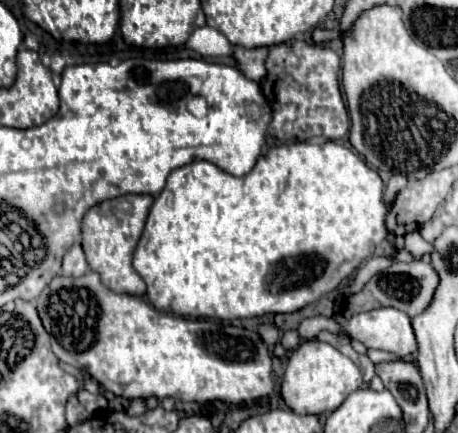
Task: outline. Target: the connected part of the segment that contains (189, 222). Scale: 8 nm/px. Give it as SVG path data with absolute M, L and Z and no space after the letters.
M293 142L293 144L279 144L269 148L263 156L257 158L257 164L253 170L245 176L231 176L217 168L215 164L207 160L195 160L187 166L181 166L171 172L167 178L167 186L163 192L155 198L149 218L143 230L143 236L137 244L135 256L133 256L133 268L147 284L147 298L157 310L169 310L179 316L191 316L191 318L221 318L221 320L235 320L235 318L253 318L263 314L279 314L279 312L297 312L303 306L319 300L323 294L333 292L341 282L347 282L357 266L367 260L389 236L389 230L385 226L387 208L383 202L383 180L381 176L371 170L361 156L357 156L353 150L337 144L337 142Z

